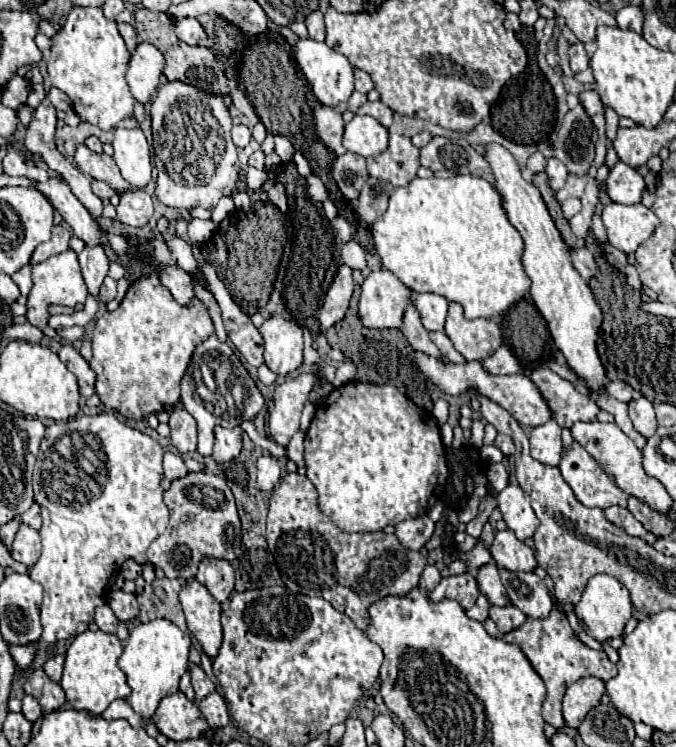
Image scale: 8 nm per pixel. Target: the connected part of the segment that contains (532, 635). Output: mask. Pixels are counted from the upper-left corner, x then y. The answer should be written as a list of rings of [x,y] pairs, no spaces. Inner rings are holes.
[[[554,609],[546,619],[528,617],[518,629],[512,629],[510,633],[506,633],[504,641],[518,645],[524,651],[524,655],[528,657],[528,661],[532,663],[532,667],[536,669],[536,673],[546,683],[548,695],[546,695],[546,701],[544,701],[542,717],[544,717],[546,723],[550,723],[556,729],[564,727],[562,709],[560,709],[562,697],[574,681],[578,681],[582,677],[598,677],[602,681],[616,677],[616,665],[608,659],[608,655],[604,651],[594,651],[594,649],[586,647],[578,637],[574,637],[574,631],[568,625],[566,615],[558,609]]]

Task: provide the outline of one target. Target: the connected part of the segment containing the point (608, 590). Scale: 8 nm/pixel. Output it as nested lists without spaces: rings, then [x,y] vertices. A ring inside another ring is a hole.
[[[594,575],[588,581],[588,585],[586,585],[586,589],[582,593],[580,603],[574,607],[574,613],[582,621],[584,631],[590,637],[594,637],[596,641],[604,643],[604,641],[610,641],[614,637],[620,637],[624,633],[624,625],[632,617],[632,603],[630,603],[628,589],[622,583],[616,583],[614,577]]]

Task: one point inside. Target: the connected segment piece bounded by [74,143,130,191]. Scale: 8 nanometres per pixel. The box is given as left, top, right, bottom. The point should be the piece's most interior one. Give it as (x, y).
(102, 167)

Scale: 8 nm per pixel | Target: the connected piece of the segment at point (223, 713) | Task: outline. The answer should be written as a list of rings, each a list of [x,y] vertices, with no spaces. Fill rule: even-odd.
[[[212,691],[212,693],[210,693],[206,699],[202,699],[198,705],[200,705],[200,709],[202,709],[206,721],[208,721],[214,729],[228,725],[228,721],[230,721],[228,705],[226,705],[224,697],[222,697],[218,691]]]

